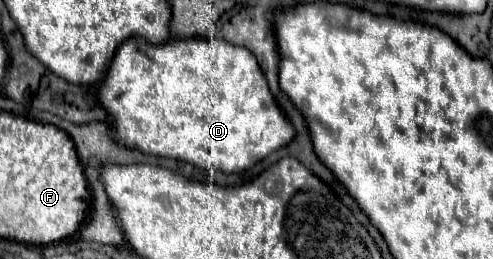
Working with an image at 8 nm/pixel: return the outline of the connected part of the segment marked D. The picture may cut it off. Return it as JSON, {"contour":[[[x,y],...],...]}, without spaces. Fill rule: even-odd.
{"contour":[[[128,38],[114,54],[106,78],[98,88],[98,98],[112,118],[118,142],[146,154],[182,160],[206,171],[248,170],[270,152],[286,146],[296,134],[290,120],[274,102],[254,54],[218,38],[186,38],[154,46],[142,38]]]}

